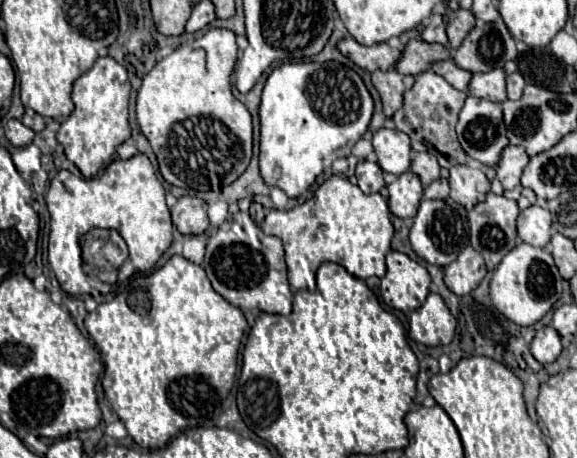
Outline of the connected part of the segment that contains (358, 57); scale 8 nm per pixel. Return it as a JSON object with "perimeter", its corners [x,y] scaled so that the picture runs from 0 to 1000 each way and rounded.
{"perimeter":[[[594,83],[584,96],[588,114],[594,122],[601,122],[605,131],[612,131],[622,148],[650,157],[650,153],[681,153],[695,109],[678,105],[671,92],[664,96],[650,96],[650,100],[629,100],[622,92],[615,92],[612,83]]]}

